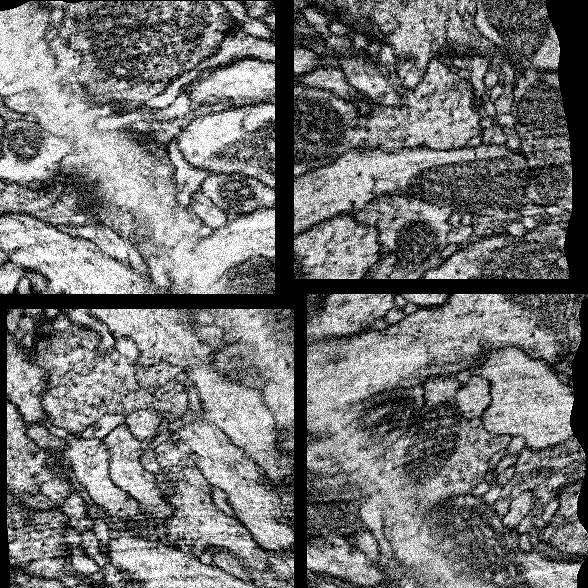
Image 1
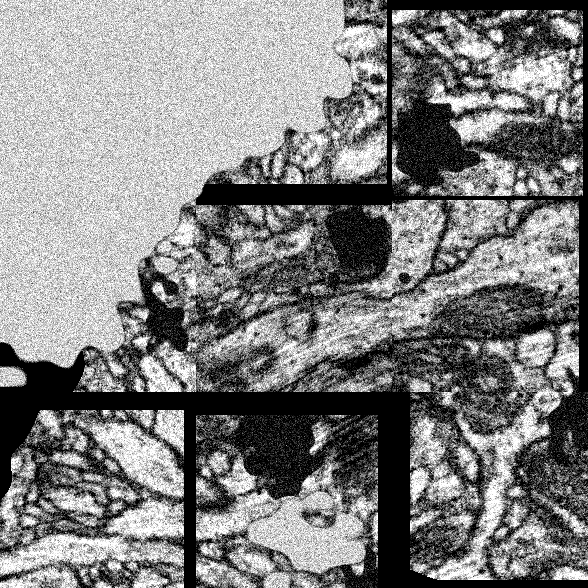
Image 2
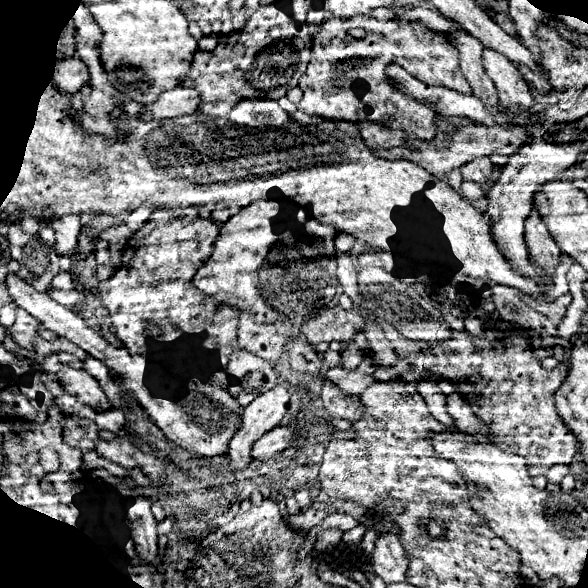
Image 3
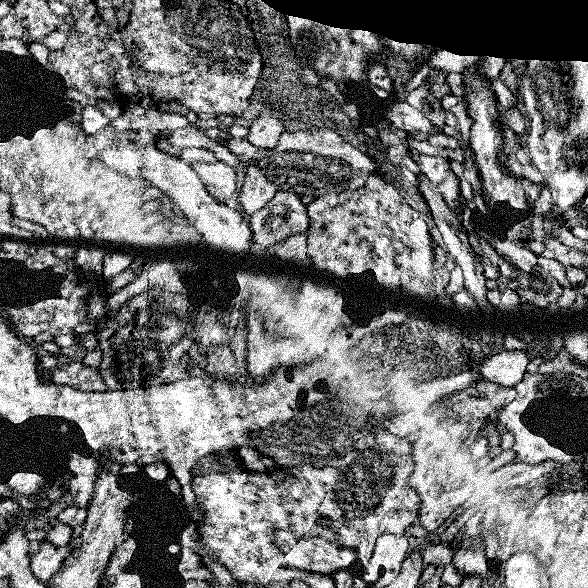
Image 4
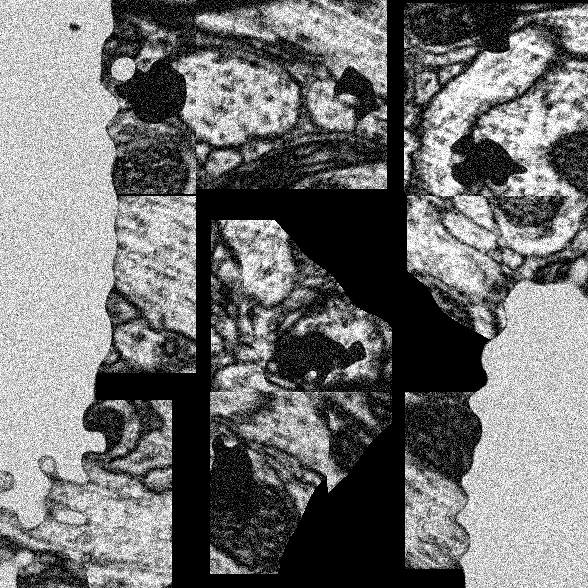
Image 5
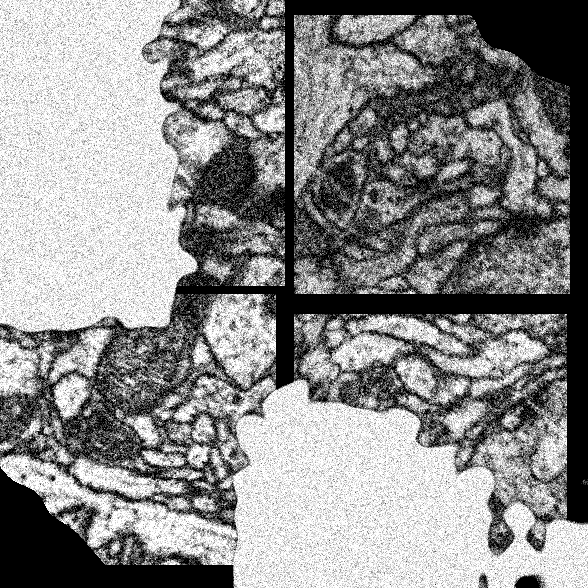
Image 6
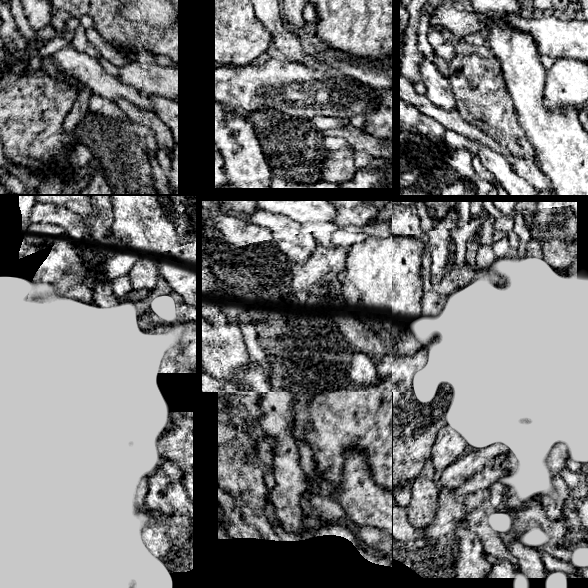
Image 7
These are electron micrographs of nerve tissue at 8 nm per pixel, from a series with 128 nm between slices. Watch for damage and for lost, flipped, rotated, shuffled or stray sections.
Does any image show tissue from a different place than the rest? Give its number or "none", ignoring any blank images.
5

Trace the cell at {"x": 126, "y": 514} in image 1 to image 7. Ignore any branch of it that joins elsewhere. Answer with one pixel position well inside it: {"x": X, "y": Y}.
{"x": 185, "y": 443}

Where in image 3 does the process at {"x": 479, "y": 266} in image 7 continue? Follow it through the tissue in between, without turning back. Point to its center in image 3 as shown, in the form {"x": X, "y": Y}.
{"x": 151, "y": 287}

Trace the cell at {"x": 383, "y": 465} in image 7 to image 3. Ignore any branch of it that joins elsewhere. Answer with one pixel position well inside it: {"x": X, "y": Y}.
{"x": 342, "y": 79}

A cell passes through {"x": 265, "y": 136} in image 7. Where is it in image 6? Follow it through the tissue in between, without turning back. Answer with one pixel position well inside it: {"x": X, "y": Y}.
{"x": 382, "y": 381}

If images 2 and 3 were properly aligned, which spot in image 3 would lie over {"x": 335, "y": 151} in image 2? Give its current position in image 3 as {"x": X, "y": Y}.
{"x": 281, "y": 364}

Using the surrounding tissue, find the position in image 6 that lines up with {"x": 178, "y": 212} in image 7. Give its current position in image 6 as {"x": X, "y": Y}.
{"x": 415, "y": 262}

